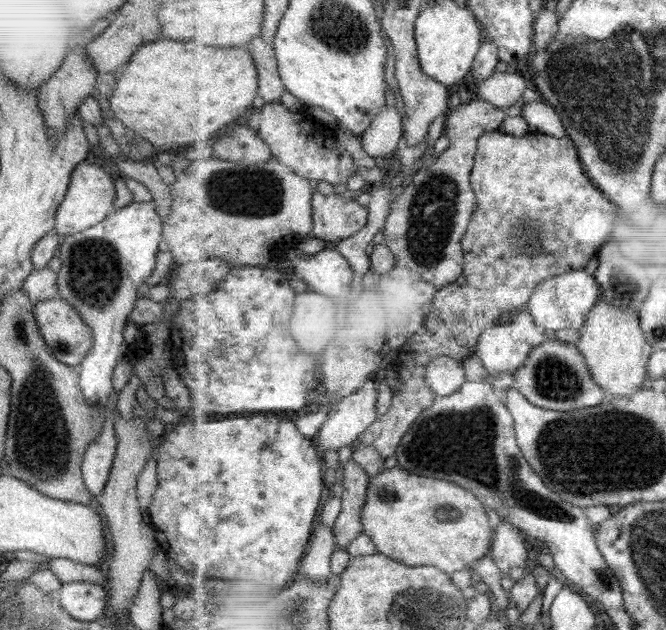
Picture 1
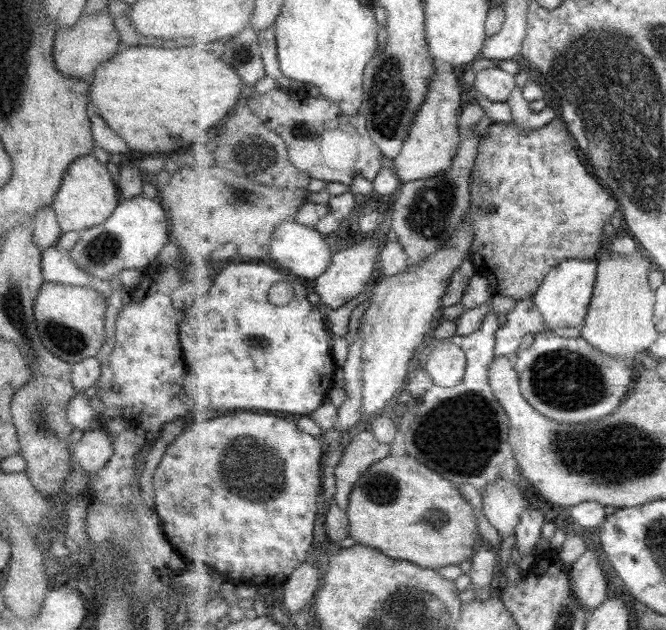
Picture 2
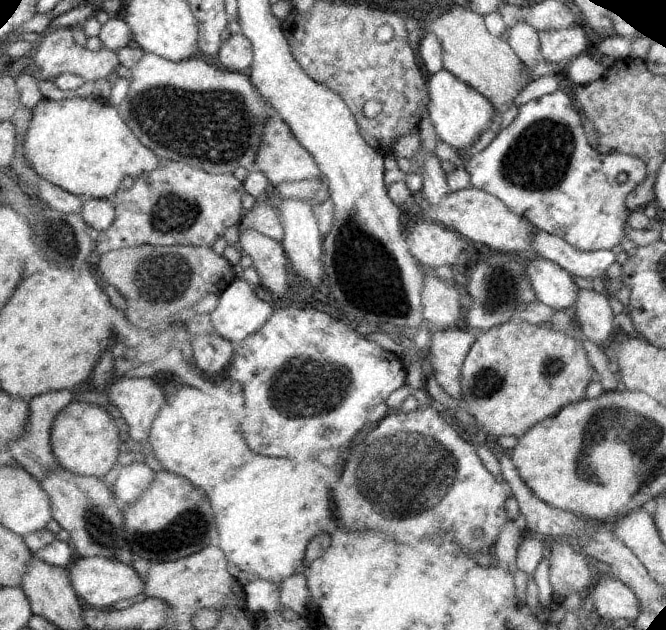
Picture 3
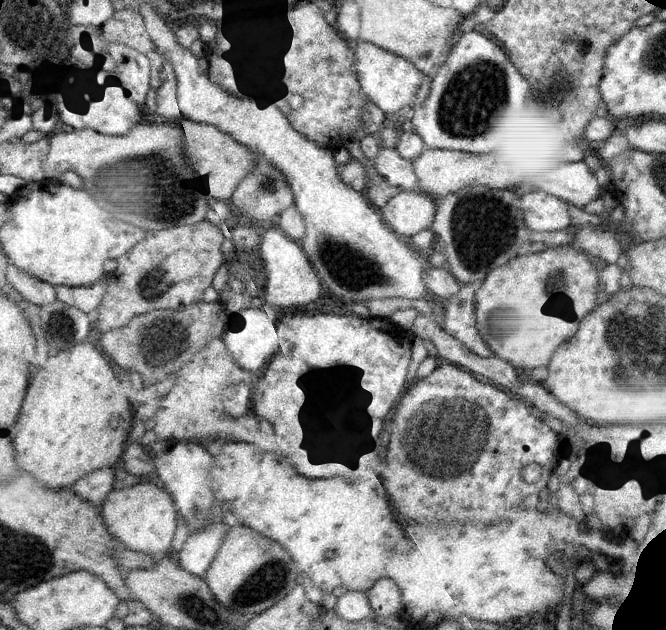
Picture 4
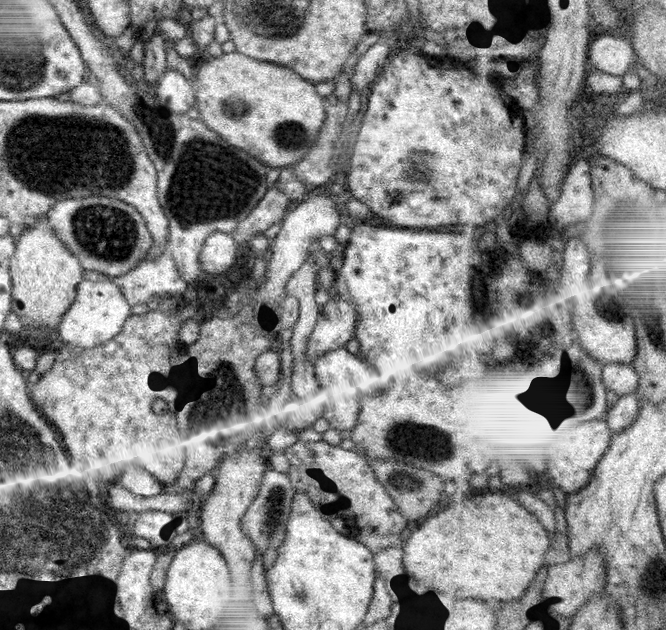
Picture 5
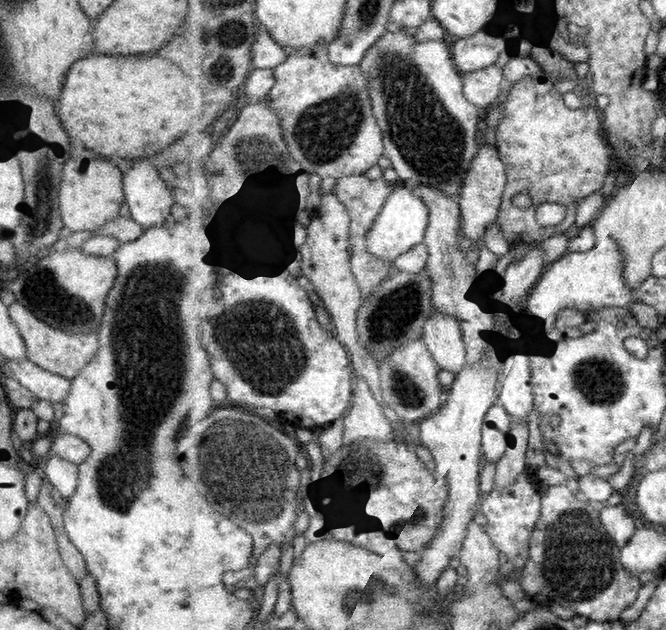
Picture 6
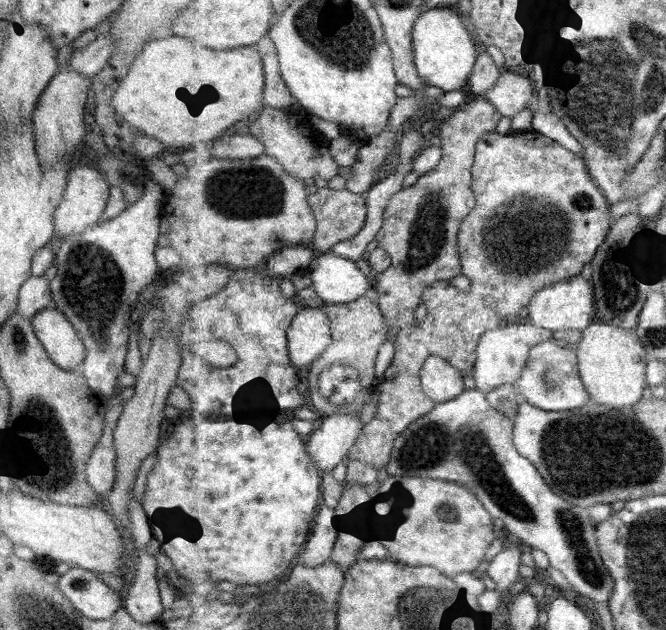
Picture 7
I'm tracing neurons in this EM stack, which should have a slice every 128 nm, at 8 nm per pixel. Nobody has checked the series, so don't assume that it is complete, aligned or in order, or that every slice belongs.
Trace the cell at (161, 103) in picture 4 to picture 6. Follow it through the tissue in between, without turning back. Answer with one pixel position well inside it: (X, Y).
(484, 88)

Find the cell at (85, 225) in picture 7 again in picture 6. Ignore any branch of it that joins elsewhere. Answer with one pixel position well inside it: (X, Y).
(90, 192)

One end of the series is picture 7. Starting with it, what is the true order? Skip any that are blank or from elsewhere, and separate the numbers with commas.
7, 1, 5, 2, 4, 3, 6

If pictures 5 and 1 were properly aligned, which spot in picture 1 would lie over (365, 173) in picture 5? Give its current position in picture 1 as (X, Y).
(307, 463)

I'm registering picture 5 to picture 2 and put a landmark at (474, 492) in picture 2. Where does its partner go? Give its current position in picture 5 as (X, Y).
(201, 128)

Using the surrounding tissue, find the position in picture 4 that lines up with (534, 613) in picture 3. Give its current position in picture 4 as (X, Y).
(608, 532)

